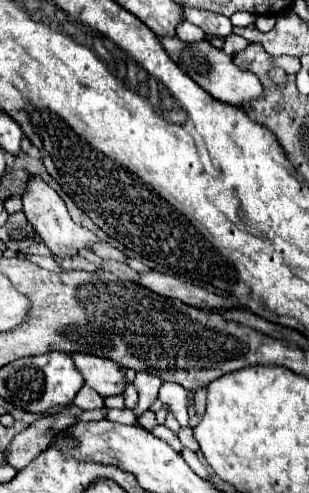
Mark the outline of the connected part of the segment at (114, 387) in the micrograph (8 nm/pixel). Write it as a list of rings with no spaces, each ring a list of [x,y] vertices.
[[[72,354],[76,370],[82,374],[84,384],[94,388],[100,396],[116,396],[124,392],[122,372],[116,362],[92,354]]]

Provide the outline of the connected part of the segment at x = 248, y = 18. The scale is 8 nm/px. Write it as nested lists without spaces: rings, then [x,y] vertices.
[[[236,12],[230,16],[232,26],[248,26],[248,24],[254,24],[254,20],[256,20],[256,14],[250,14],[250,12]]]

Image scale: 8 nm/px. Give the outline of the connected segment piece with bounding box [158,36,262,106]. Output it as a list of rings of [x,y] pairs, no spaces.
[[[160,36],[158,38],[164,46],[164,50],[168,52],[168,56],[198,84],[202,86],[210,96],[214,96],[220,102],[226,104],[234,104],[234,106],[242,106],[244,102],[262,96],[262,84],[260,80],[252,74],[252,72],[244,72],[240,70],[232,58],[228,54],[224,54],[224,50],[214,48],[208,40],[200,40],[194,44],[186,44],[182,42],[178,36]]]

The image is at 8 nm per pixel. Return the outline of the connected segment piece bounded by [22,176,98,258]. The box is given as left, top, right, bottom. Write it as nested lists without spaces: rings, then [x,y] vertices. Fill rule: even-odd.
[[[30,176],[28,178],[28,182],[24,186],[24,192],[22,192],[22,200],[24,200],[24,214],[28,216],[28,222],[36,228],[36,232],[42,236],[44,244],[56,256],[60,256],[60,258],[64,258],[64,256],[76,256],[78,248],[90,248],[90,244],[98,242],[98,238],[88,228],[76,224],[70,218],[64,200],[40,176]]]

